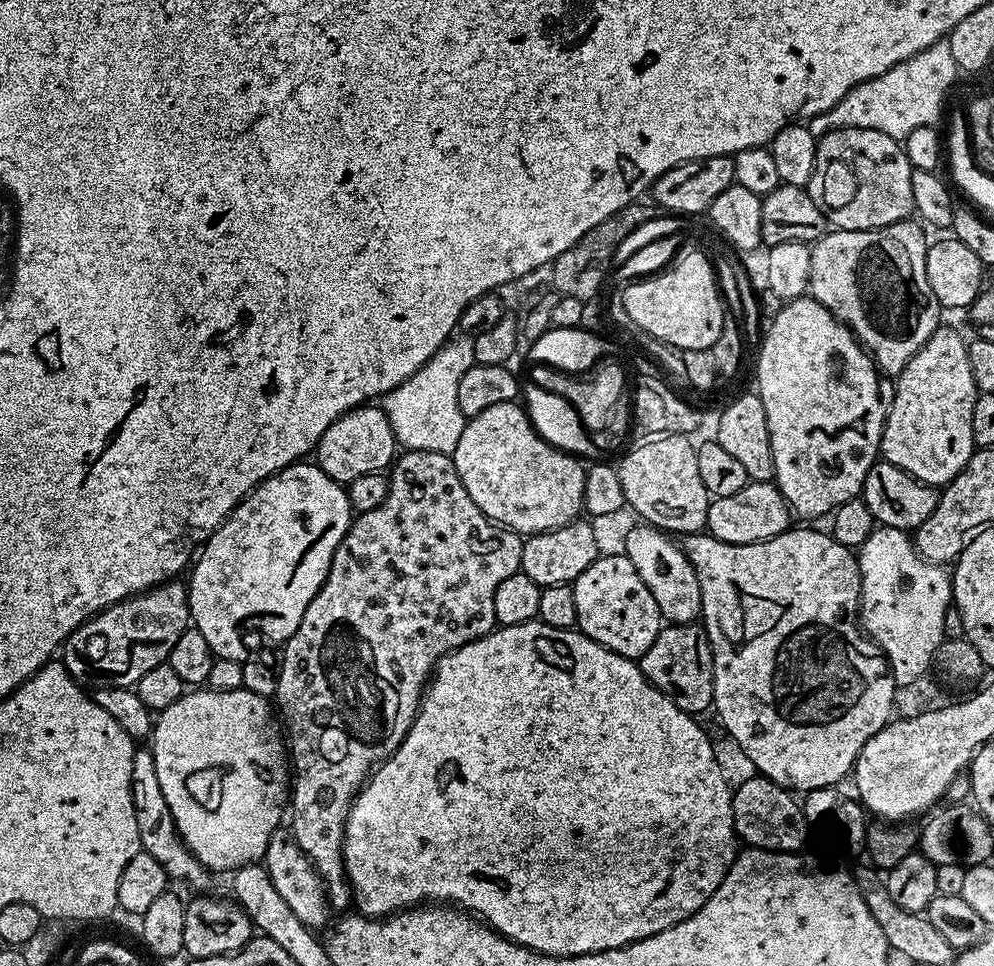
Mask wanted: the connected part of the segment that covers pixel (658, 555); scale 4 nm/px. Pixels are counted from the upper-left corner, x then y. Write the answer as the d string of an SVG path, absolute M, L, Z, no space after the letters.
M647 522L636 525L624 536L622 552L628 556L658 604L661 617L668 624L691 624L700 616L700 587L694 566L686 558L683 547L669 533Z

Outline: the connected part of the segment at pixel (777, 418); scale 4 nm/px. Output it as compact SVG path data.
M801 298L799 300L789 300L785 303L783 310L774 317L767 325L768 333L764 336L764 345L760 348L760 361L756 364L756 388L755 391L760 397L762 406L766 410L766 426L770 434L770 450L774 458L774 470L776 471L774 483L779 488L789 509L801 516L801 521L812 522L815 516L827 517L836 511L838 506L846 502L857 499L863 493L864 479L870 470L870 466L875 464L881 455L880 439L884 437L884 420L888 417L886 400L880 397L881 373L867 348L857 340L851 328L842 320L836 319L826 306L822 306L811 298Z

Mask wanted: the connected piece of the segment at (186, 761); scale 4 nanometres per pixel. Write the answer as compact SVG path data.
M207 686L197 687L195 690L185 691L183 696L174 702L174 706L166 706L154 720L154 727L150 735L150 747L154 754L154 770L158 770L158 783L162 786L162 794L166 798L166 806L170 806L170 814L174 818L174 826L182 838L182 842L202 862L205 868L213 873L231 873L247 864L263 861L268 853L270 838L281 827L286 816L286 805L290 800L290 756L286 751L286 740L282 735L281 725L278 723L277 713L273 705L265 697L252 693L246 687L238 690L214 690Z

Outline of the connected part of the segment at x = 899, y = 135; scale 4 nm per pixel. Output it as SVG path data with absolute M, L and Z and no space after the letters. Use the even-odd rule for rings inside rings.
M947 39L939 40L937 44L914 54L906 62L886 70L886 74L856 84L830 111L811 117L806 126L810 134L818 138L825 136L830 130L865 128L882 130L882 134L890 134L890 138L903 141L910 130L937 123L940 107L943 106L956 76L958 77L958 69L954 54L950 54Z

